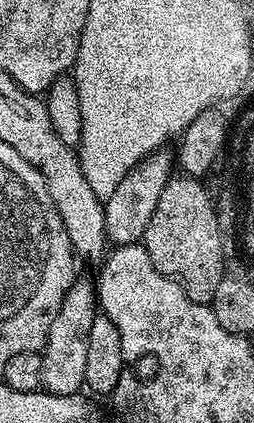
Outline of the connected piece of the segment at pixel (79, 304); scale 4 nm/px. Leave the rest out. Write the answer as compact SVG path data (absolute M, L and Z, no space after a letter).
M75 281L65 292L65 300L61 300L61 308L53 318L49 328L47 342L41 351L42 389L48 394L69 396L78 394L85 386L85 359L89 348L89 332L93 328L93 320L97 313L97 286L94 281Z

